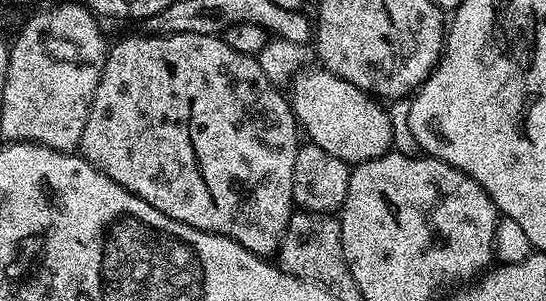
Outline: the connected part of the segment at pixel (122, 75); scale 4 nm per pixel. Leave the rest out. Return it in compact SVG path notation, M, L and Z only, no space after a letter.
M139 32L140 34L132 34L129 38L124 38L121 42L111 43L110 49L107 51L104 59L104 71L100 77L98 88L92 97L90 104L90 116L86 116L86 128L82 128L82 140L80 141L78 150L83 158L90 164L94 164L94 168L101 170L106 176L110 176L110 180L114 180L114 184L122 184L122 188L126 188L126 192L130 192L134 196L138 196L142 200L146 200L146 204L150 204L150 208L158 208L158 212L162 212L166 216L170 216L179 222L185 222L190 228L198 228L202 232L210 232L211 234L221 234L230 240L234 240L238 244L242 244L242 248L246 248L250 252L261 256L272 256L280 249L280 241L286 231L288 231L288 221L292 219L294 213L294 203L292 201L292 185L294 184L294 156L298 149L298 141L296 142L296 130L298 134L298 123L296 115L292 113L292 104L287 97L284 98L279 94L277 87L266 76L266 72L262 70L257 59L250 54L243 54L234 48L230 48L230 44L224 42L223 37L215 34L150 34L147 32Z

